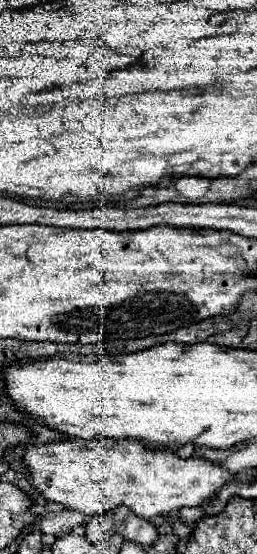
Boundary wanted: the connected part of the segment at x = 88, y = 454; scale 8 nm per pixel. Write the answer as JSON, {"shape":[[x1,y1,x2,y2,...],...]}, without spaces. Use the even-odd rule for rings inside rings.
{"shape":[[93,438,93,440,63,440,45,446,27,446,23,454,23,462,29,470,29,484,45,498,57,504,63,504,69,510,77,510,85,516,95,516,109,512,117,506,131,508,139,518,149,520,157,514,169,514,173,510,181,510,185,506,199,506,205,500,215,498,217,490,231,480,231,472,197,456,179,458,175,452,157,452,145,448,137,440,127,438]]}

